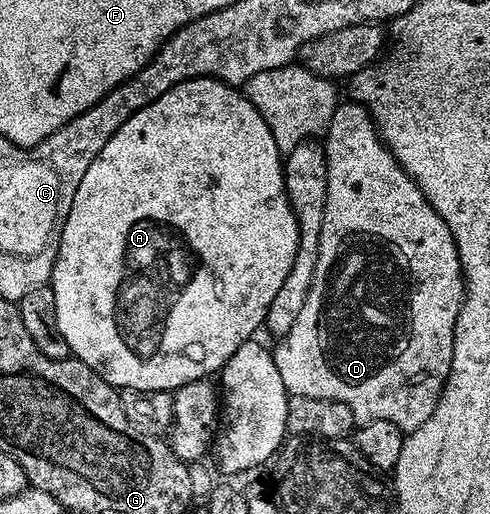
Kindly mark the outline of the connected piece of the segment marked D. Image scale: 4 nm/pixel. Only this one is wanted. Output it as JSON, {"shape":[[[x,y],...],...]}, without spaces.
{"shape":[[[355,100],[337,101],[336,110],[327,124],[322,145],[326,152],[326,216],[322,220],[322,240],[318,240],[318,264],[314,268],[314,280],[310,284],[310,292],[306,296],[306,304],[302,304],[302,312],[294,320],[290,332],[282,335],[282,340],[274,346],[274,357],[278,364],[278,372],[282,376],[282,384],[289,395],[301,394],[325,398],[328,402],[341,402],[350,408],[357,423],[363,424],[374,420],[390,420],[398,424],[398,428],[411,432],[419,428],[434,412],[440,399],[440,393],[448,382],[448,373],[452,367],[454,356],[454,332],[460,309],[464,303],[464,269],[460,267],[460,249],[456,247],[454,236],[438,216],[438,212],[428,203],[428,197],[421,192],[418,184],[402,168],[402,164],[384,145],[384,139],[372,114],[365,106]]]}

